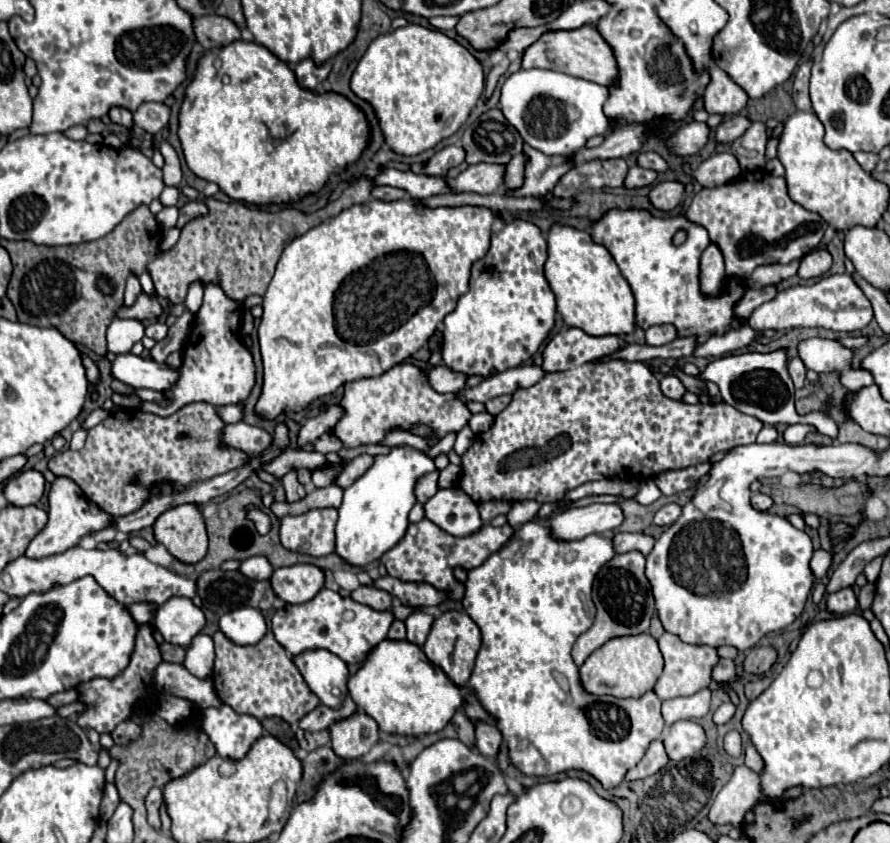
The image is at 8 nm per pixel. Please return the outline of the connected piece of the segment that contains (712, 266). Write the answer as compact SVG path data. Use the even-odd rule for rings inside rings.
M711 243L701 255L701 291L717 295L725 285L725 261L719 247Z

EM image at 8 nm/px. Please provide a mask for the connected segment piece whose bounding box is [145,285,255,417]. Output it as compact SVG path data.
M217 285L205 287L205 297L201 311L195 317L193 331L183 349L183 365L179 383L171 389L171 405L161 407L157 403L145 403L147 413L155 413L159 417L169 417L171 413L183 409L189 403L211 403L215 407L237 405L251 395L255 385L255 363L251 353L239 341L239 315L241 305L225 297L225 293Z

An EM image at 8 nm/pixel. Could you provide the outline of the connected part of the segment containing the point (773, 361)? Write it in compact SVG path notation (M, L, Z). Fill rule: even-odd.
M775 349L771 353L741 353L741 355L727 355L721 359L711 361L699 375L701 381L711 381L721 389L721 397L725 403L733 405L745 415L753 415L761 419L765 425L779 425L779 423L813 425L817 431L835 439L837 423L823 413L807 413L799 415L795 411L795 387L787 373L787 349Z

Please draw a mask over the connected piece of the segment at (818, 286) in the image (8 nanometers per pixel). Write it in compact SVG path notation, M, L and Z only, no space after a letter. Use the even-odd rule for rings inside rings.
M829 275L809 287L791 287L781 291L773 301L763 303L749 317L749 325L753 329L775 329L785 331L791 327L823 327L833 331L859 331L873 319L871 303L865 293L859 289L857 281L849 275Z

